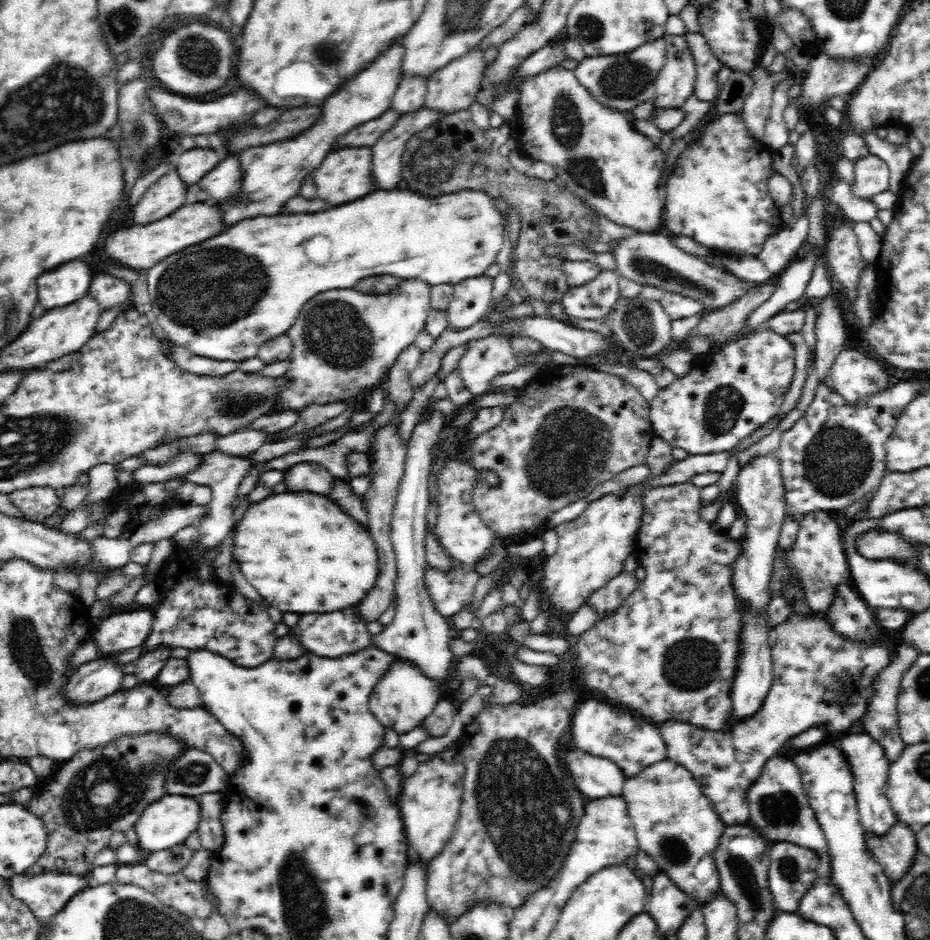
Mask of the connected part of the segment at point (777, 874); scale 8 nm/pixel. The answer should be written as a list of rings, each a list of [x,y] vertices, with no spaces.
[[[775,841],[770,844],[767,881],[776,908],[784,912],[797,913],[803,896],[816,882],[816,878],[817,866],[814,865],[814,857],[808,847],[786,841]]]

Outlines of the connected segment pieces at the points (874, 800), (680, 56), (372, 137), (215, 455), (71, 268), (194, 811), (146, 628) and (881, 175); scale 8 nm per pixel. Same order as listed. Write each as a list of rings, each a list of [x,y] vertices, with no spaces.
[[[849,731],[848,734],[832,736],[826,740],[830,746],[841,750],[853,776],[853,789],[856,795],[859,819],[865,831],[883,835],[895,822],[894,810],[891,809],[890,799],[886,797],[886,782],[890,764],[884,749],[871,736],[864,732]]]
[[[664,33],[662,39],[665,41],[666,62],[660,70],[655,83],[654,108],[680,109],[685,100],[695,94],[697,72],[690,51],[680,35]]]
[[[390,107],[378,118],[364,122],[353,128],[336,144],[336,148],[343,146],[373,146],[373,144],[401,117],[398,109]]]
[[[214,450],[214,452],[210,452],[210,454],[205,454],[205,460],[202,467],[195,469],[190,472],[190,474],[186,474],[186,476],[182,476],[189,478],[189,481],[197,482],[197,484],[204,484],[205,486],[210,486],[212,488],[213,500],[212,503],[210,503],[210,512],[208,512],[204,518],[198,518],[198,520],[194,522],[196,527],[200,527],[200,533],[202,533],[202,545],[208,547],[208,550],[219,545],[225,538],[232,536],[232,532],[236,526],[234,521],[235,506],[233,505],[234,500],[237,498],[236,490],[243,484],[248,474],[250,474],[254,468],[252,455],[233,456],[232,454],[225,454],[220,450]]]
[[[66,262],[38,278],[39,303],[46,309],[69,305],[87,293],[90,282],[92,270],[86,262]]]
[[[181,794],[162,795],[156,802],[150,803],[135,822],[137,844],[149,851],[166,850],[183,842],[197,831],[201,821],[201,804],[198,797]]]
[[[144,607],[116,613],[104,618],[99,629],[92,628],[90,639],[99,645],[99,656],[118,656],[128,648],[146,642],[154,626],[154,618],[155,614]]]
[[[870,154],[866,158],[856,160],[854,170],[855,183],[851,187],[854,195],[867,199],[878,192],[888,190],[890,169],[888,163],[879,156]]]

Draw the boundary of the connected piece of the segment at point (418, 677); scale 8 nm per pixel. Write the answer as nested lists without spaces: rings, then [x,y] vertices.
[[[396,657],[391,660],[385,673],[369,694],[368,707],[372,714],[388,729],[392,728],[401,734],[419,726],[432,710],[444,699],[444,688],[434,679],[426,677],[414,661]]]

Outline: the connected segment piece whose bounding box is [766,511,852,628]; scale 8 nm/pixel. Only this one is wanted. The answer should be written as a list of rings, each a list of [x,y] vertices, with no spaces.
[[[814,511],[804,514],[800,527],[797,530],[797,538],[790,552],[783,552],[781,548],[776,550],[775,573],[772,574],[772,602],[768,606],[768,623],[772,628],[784,622],[791,616],[789,603],[781,597],[781,586],[785,583],[790,572],[800,575],[800,583],[806,591],[806,599],[812,611],[821,614],[833,601],[838,584],[851,583],[848,561],[846,561],[845,547],[840,536],[840,526],[826,511]]]

